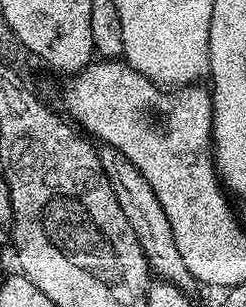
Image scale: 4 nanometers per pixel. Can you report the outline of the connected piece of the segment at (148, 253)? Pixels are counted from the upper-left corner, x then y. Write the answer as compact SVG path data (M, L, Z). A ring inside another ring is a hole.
M102 147L99 155L103 170L115 189L115 198L119 198L119 206L123 209L127 223L131 225L131 230L135 230L135 238L139 238L139 246L143 250L145 261L149 263L150 273L184 290L194 287L193 275L183 263L179 246L175 246L175 234L171 234L171 222L167 222L167 214L163 214L159 200L155 198L155 192L151 190L151 186L147 186L147 180L139 174L139 170L135 170L135 166L131 166L131 162L127 162L127 158L123 158L119 150Z

